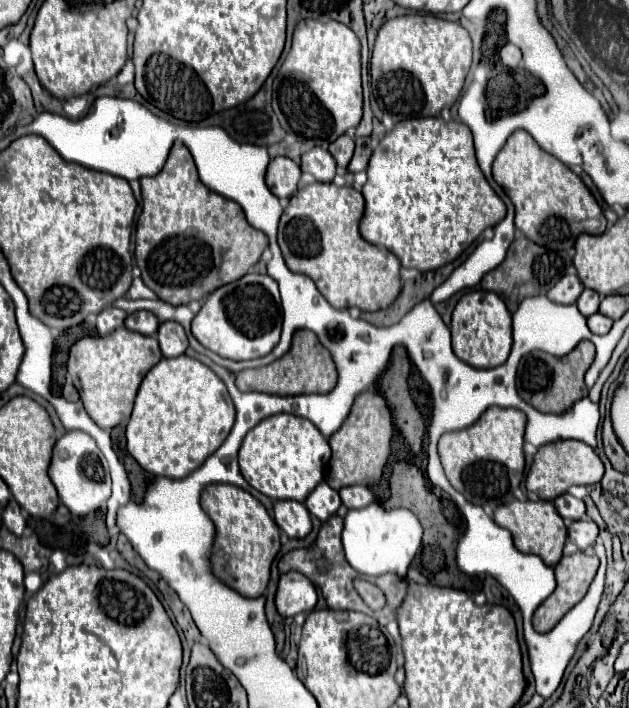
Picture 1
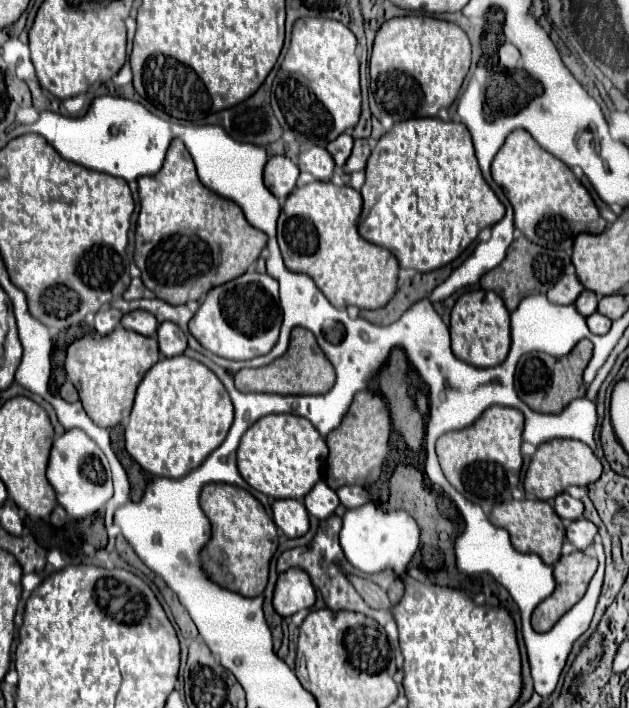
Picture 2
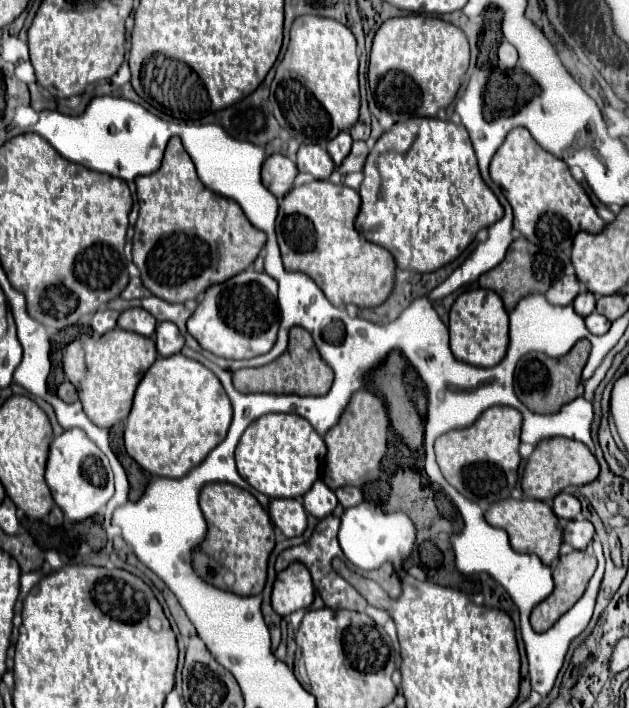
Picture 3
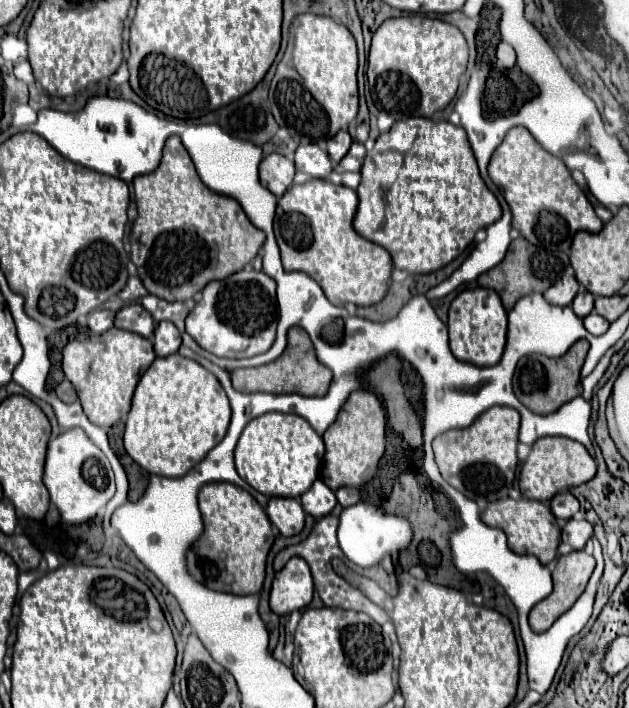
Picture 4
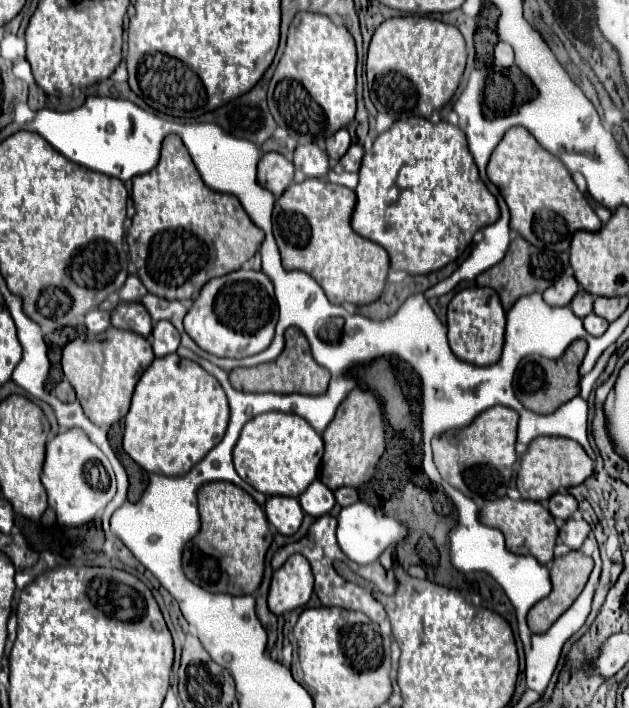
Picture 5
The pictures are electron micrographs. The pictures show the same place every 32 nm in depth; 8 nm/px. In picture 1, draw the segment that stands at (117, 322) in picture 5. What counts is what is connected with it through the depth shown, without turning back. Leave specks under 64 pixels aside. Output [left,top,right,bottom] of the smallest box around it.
[124,310,160,336]

